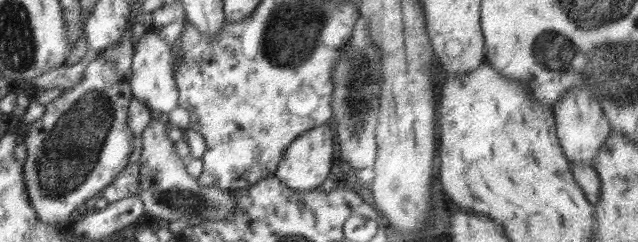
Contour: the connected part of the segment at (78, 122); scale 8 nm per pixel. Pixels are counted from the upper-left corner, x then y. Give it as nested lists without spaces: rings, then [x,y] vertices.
[[[131,16],[128,18],[128,23],[126,23],[126,31],[124,35],[120,37],[120,42],[112,43],[104,51],[100,51],[100,55],[91,58],[91,62],[86,66],[83,71],[82,79],[76,83],[76,86],[71,89],[64,89],[62,93],[50,103],[45,105],[44,115],[40,119],[37,119],[28,126],[28,129],[22,131],[23,138],[21,144],[26,146],[26,160],[22,163],[22,176],[24,176],[24,186],[26,186],[26,192],[28,192],[28,200],[32,204],[33,212],[36,217],[40,219],[42,224],[58,224],[65,225],[69,224],[69,215],[76,211],[80,204],[84,204],[87,200],[90,200],[93,196],[97,195],[100,191],[104,190],[108,184],[114,182],[116,176],[123,172],[124,168],[129,165],[128,158],[132,154],[132,150],[138,145],[136,138],[132,137],[132,131],[128,127],[128,111],[129,104],[132,98],[132,93],[130,90],[130,82],[133,76],[133,71],[131,70],[131,63],[134,56],[134,47],[132,47],[132,26],[134,26],[133,18],[140,16]]]

